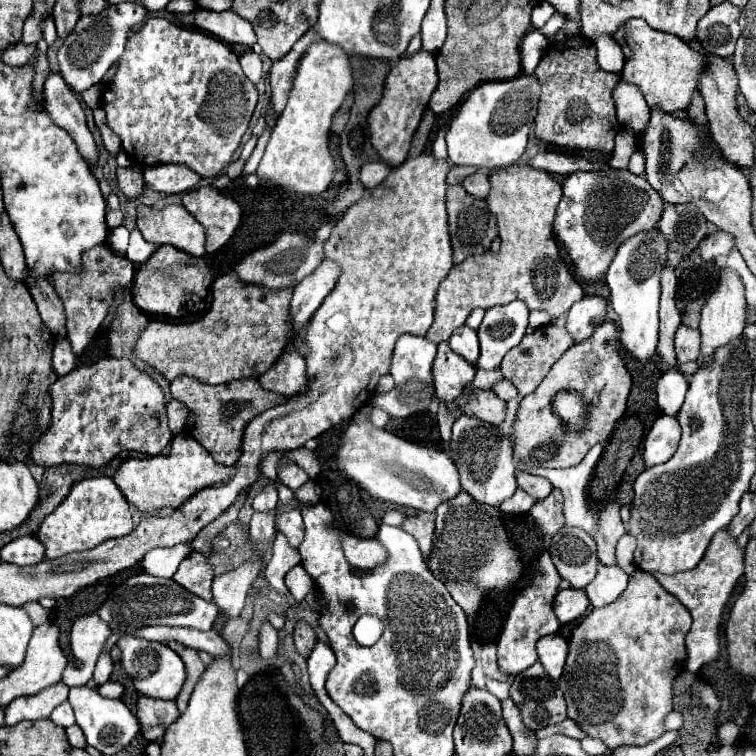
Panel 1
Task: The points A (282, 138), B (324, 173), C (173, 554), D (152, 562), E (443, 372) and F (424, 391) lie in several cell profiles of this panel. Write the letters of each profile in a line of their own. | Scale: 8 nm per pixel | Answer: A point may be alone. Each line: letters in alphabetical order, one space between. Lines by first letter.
A B
C D
E
F

